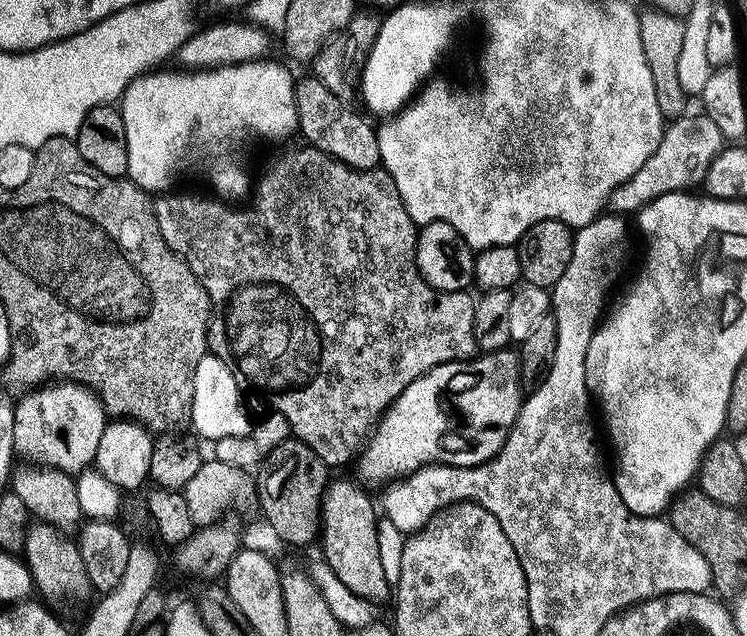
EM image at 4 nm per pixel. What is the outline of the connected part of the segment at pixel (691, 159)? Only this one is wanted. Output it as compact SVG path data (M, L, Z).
M705 114L678 116L665 127L662 142L658 142L658 150L654 150L654 154L650 154L650 158L642 162L642 170L638 170L638 174L630 174L630 178L626 178L626 182L618 185L608 196L607 207L616 214L636 214L659 196L671 192L687 193L692 190L688 188L695 184L696 187L703 185L710 162L714 162L725 144L723 134Z

